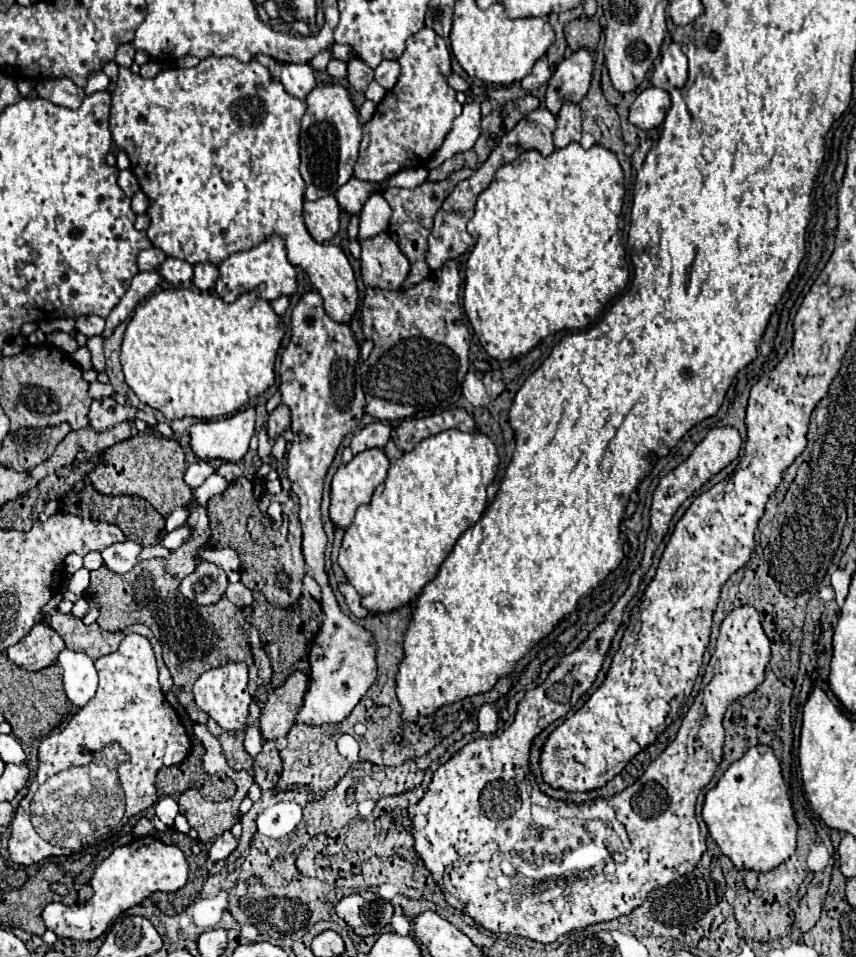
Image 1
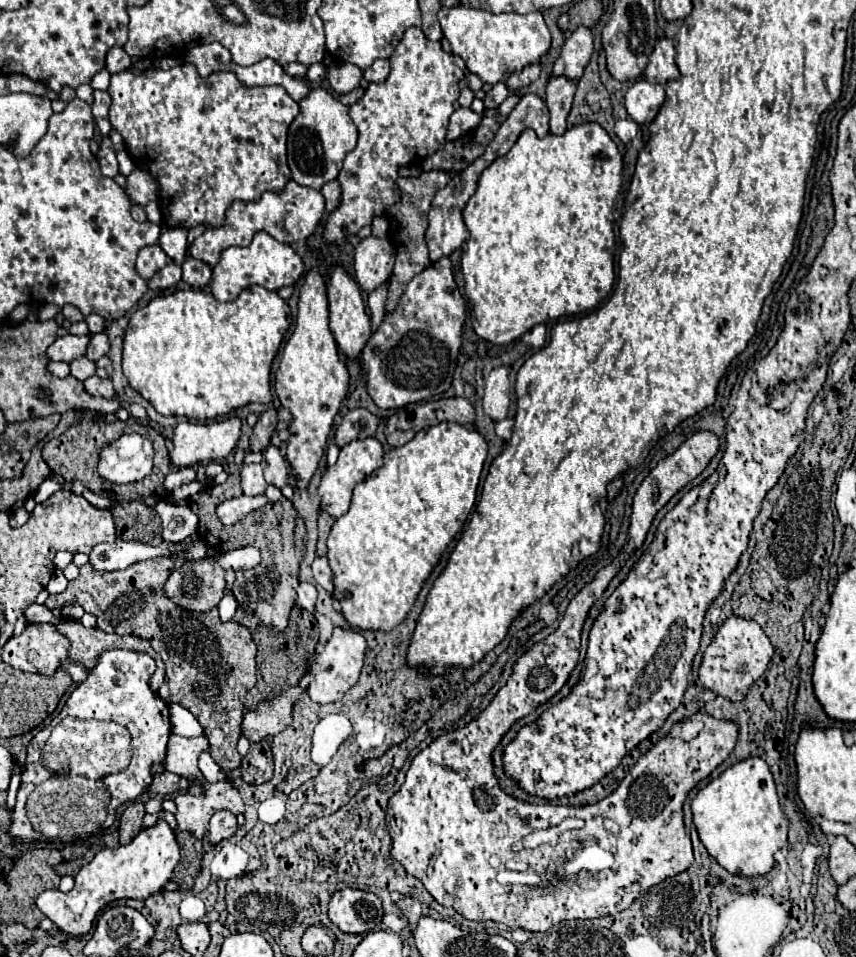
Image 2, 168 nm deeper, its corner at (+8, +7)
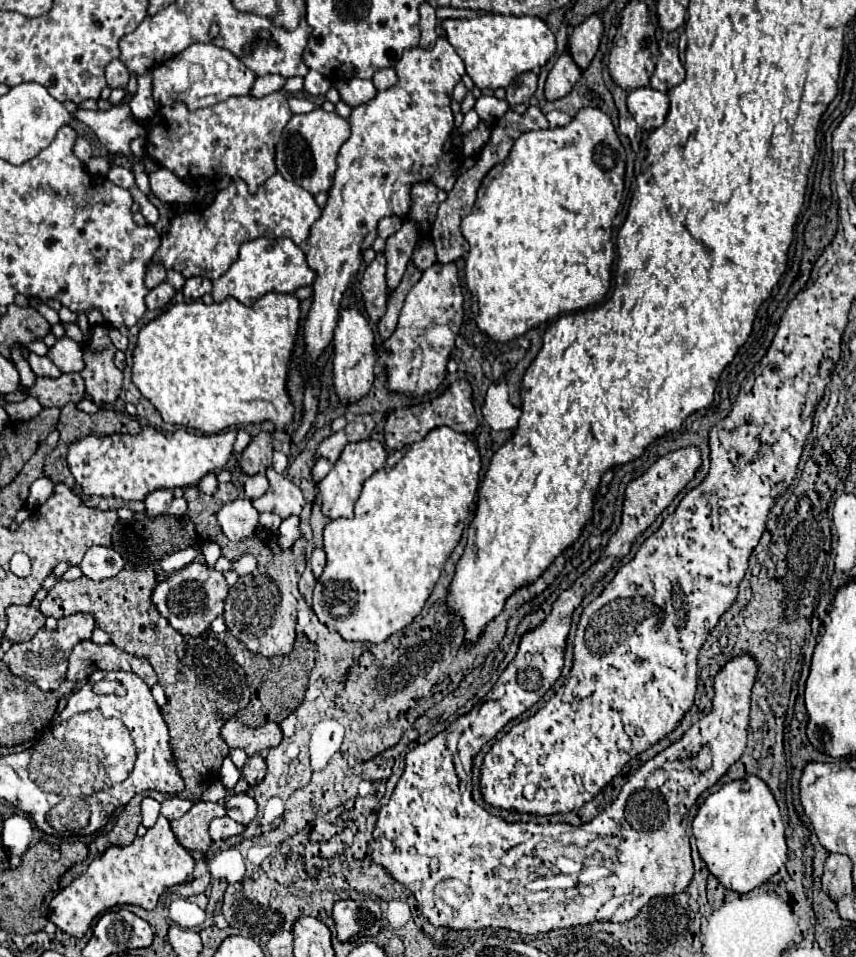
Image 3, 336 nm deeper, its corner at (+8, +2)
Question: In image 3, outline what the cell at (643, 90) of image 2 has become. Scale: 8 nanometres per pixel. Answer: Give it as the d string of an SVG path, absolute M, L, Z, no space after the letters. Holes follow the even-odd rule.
M638 88L628 96L628 110L642 130L656 130L664 124L668 114L668 96L654 88Z

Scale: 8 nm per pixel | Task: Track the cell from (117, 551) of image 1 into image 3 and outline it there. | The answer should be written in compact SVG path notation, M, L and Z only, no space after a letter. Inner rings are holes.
M92 546L80 562L82 574L90 580L112 578L122 568L124 568L124 558L118 552L114 552L112 548L106 548L106 546Z

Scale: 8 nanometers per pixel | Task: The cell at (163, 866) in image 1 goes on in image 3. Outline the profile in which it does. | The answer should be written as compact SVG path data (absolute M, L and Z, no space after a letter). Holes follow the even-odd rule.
M160 816L158 822L128 846L108 846L100 858L94 858L88 870L66 886L50 904L50 920L66 934L82 938L90 922L116 904L136 904L154 910L158 896L176 884L184 884L194 872L194 858L170 830L170 822Z

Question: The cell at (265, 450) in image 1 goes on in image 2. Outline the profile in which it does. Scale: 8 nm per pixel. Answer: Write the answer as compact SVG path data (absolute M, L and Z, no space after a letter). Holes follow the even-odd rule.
M242 465L240 471L244 495L262 495L266 491L266 481L262 477L262 465Z

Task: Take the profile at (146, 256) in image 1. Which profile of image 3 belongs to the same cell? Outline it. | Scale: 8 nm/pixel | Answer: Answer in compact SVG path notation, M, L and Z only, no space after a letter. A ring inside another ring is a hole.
M150 264L148 270L146 270L146 286L152 290L154 286L162 284L166 280L166 270L164 266L158 266L158 264Z

